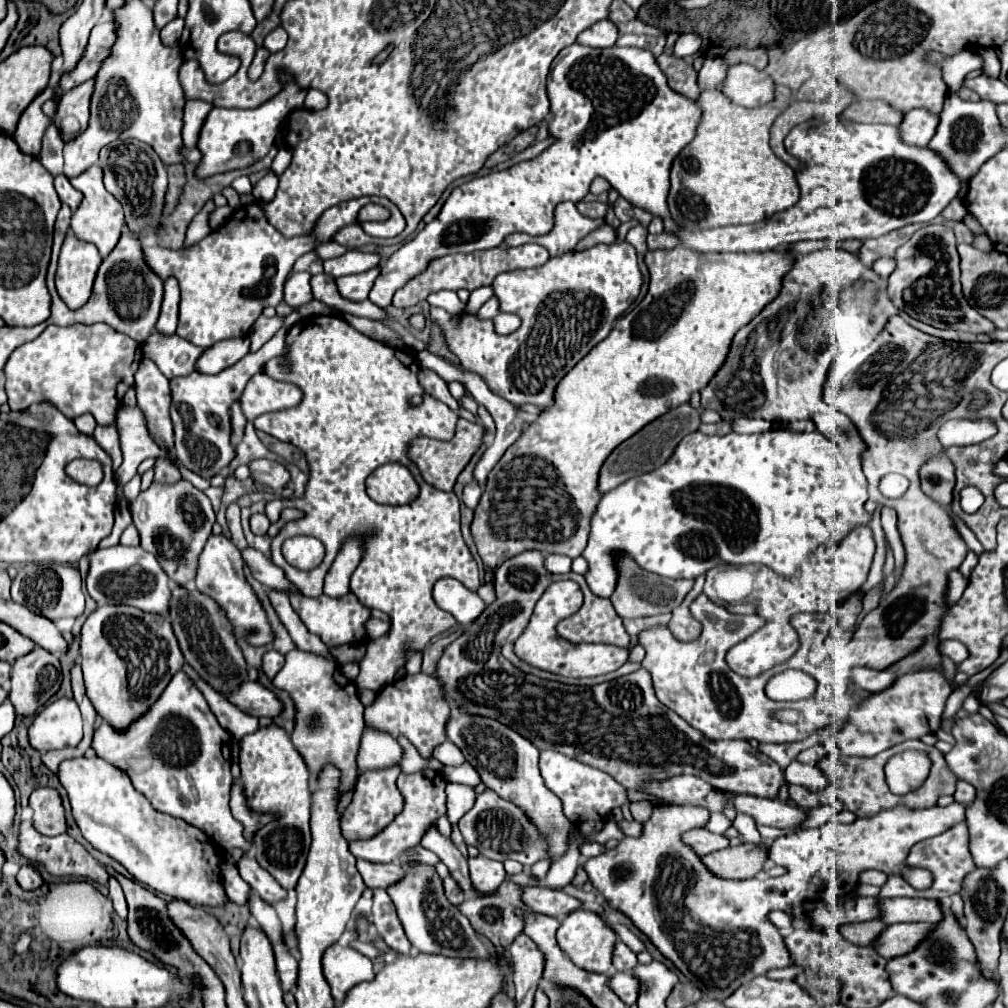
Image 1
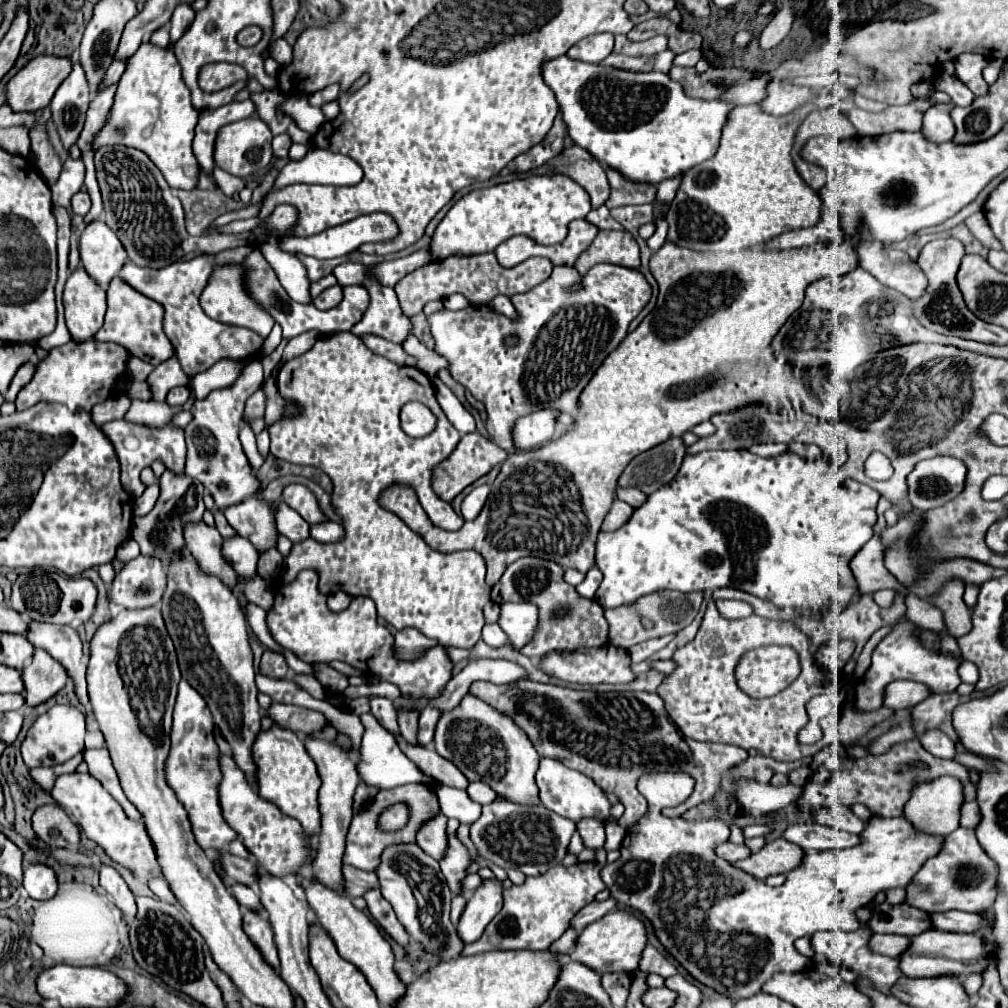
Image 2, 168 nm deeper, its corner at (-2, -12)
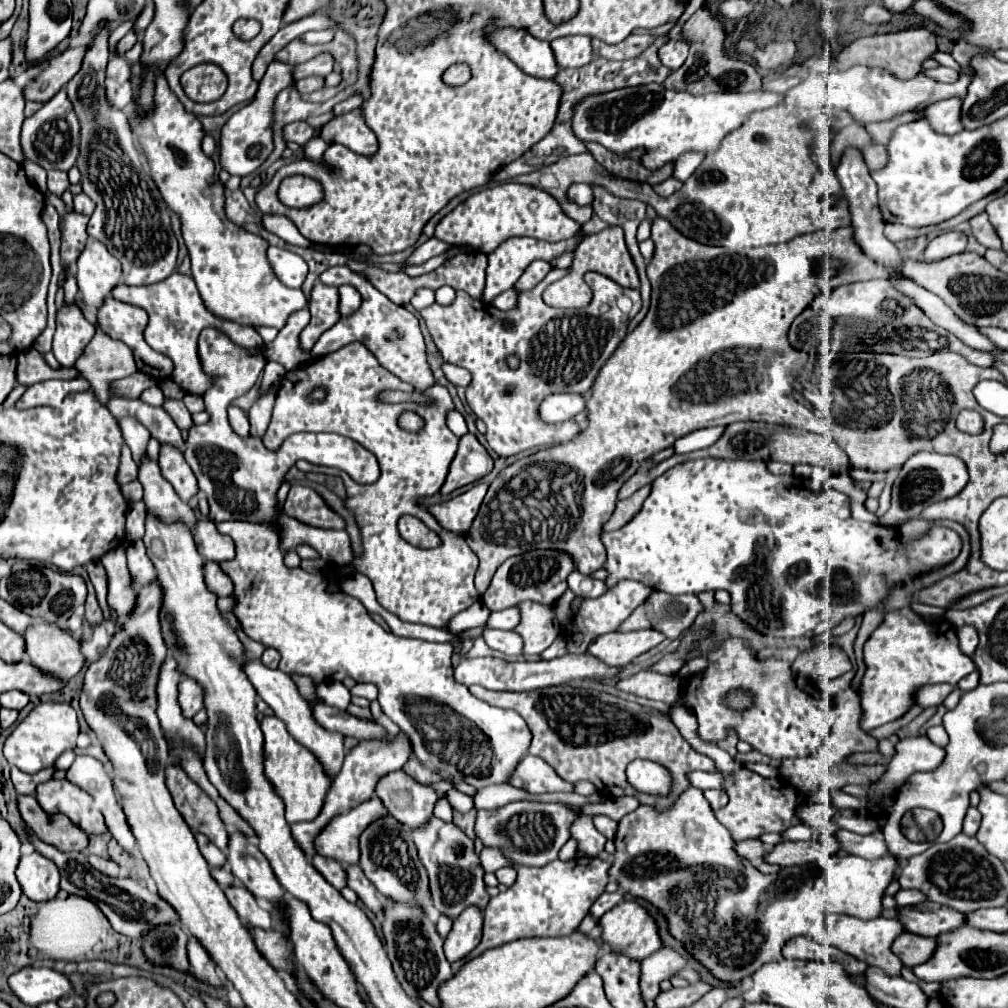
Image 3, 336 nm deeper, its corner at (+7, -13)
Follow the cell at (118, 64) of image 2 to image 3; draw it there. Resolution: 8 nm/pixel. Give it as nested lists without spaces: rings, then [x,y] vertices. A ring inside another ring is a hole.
[[[130,30],[130,32],[116,44],[116,56],[124,56],[124,54],[134,46],[134,42],[136,42],[136,34]]]

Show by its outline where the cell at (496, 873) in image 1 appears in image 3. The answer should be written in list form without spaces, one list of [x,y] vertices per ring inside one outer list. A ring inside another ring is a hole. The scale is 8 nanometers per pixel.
[[[468,906],[452,924],[450,934],[444,940],[444,954],[448,962],[464,958],[482,938],[482,910]]]

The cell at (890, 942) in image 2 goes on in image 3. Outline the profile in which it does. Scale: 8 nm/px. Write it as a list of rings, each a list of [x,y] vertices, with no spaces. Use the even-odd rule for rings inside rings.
[[[900,934],[896,942],[892,942],[892,952],[902,960],[904,966],[916,966],[920,962],[926,962],[936,948],[936,938],[924,938],[916,934]]]

